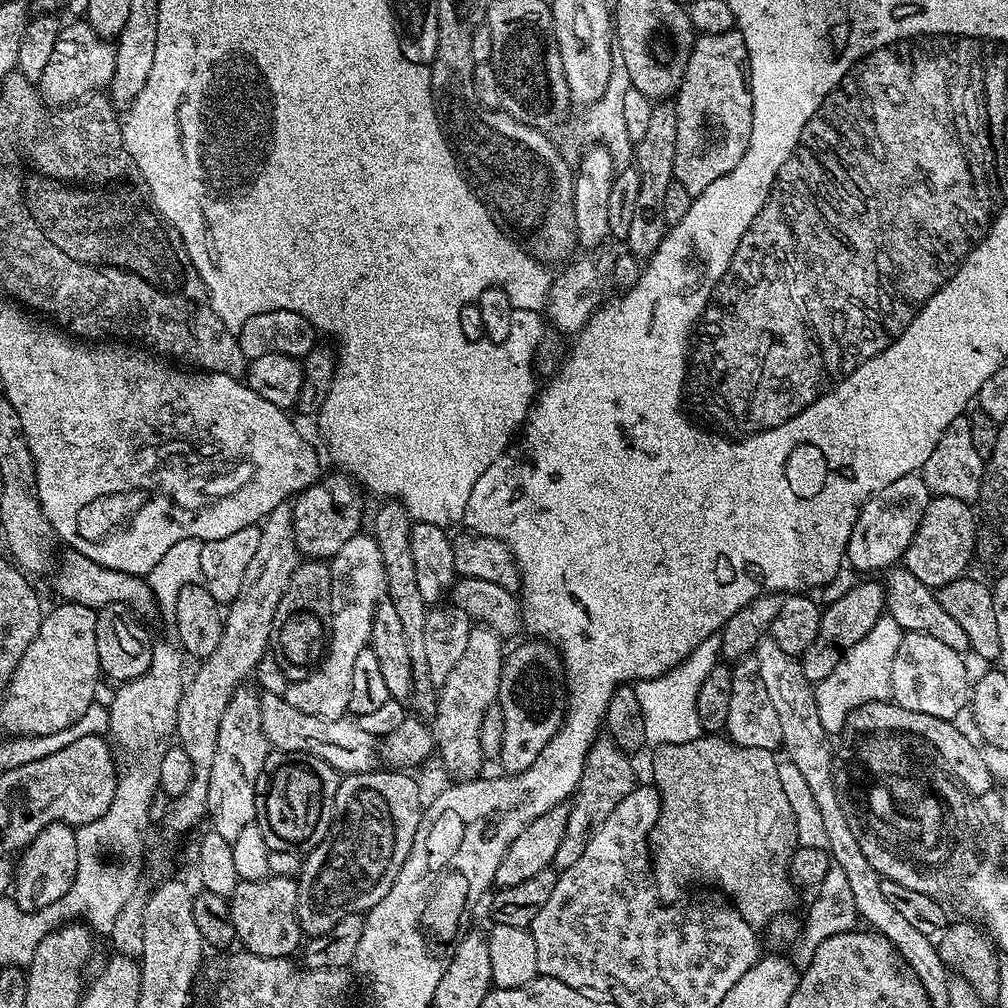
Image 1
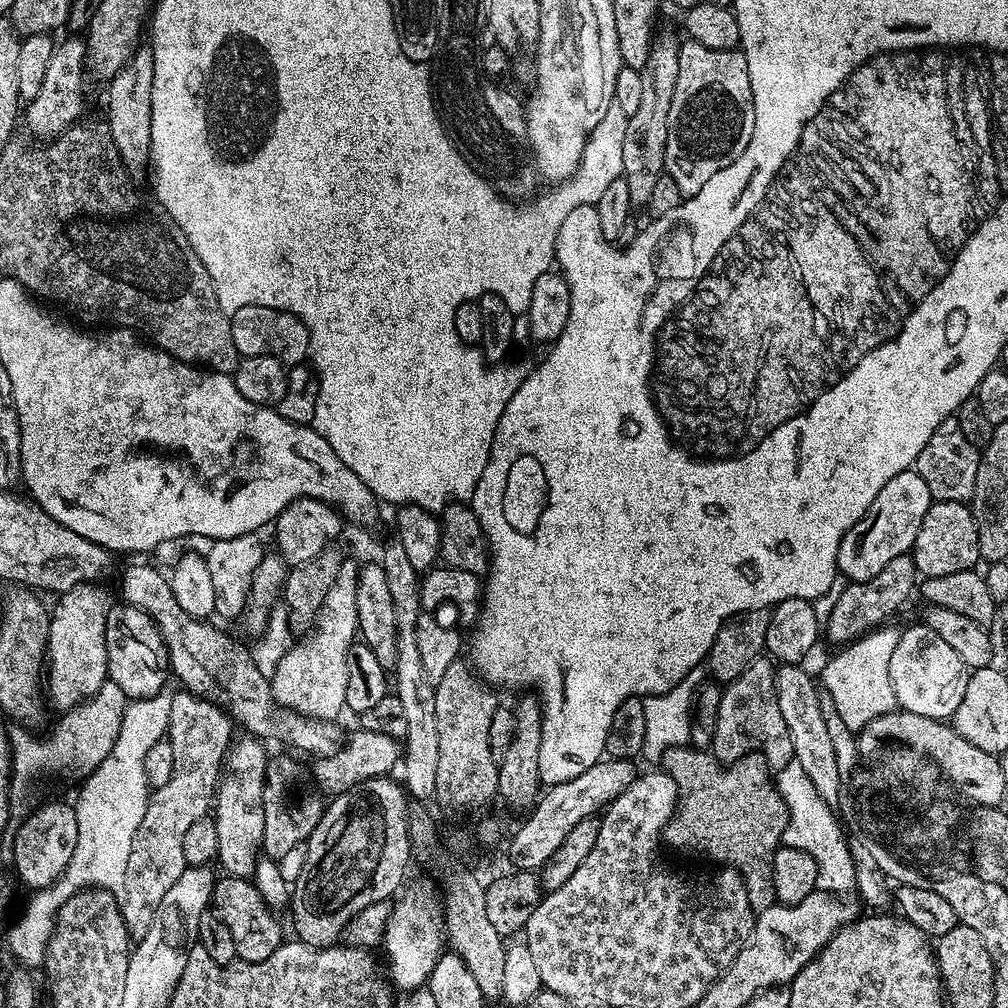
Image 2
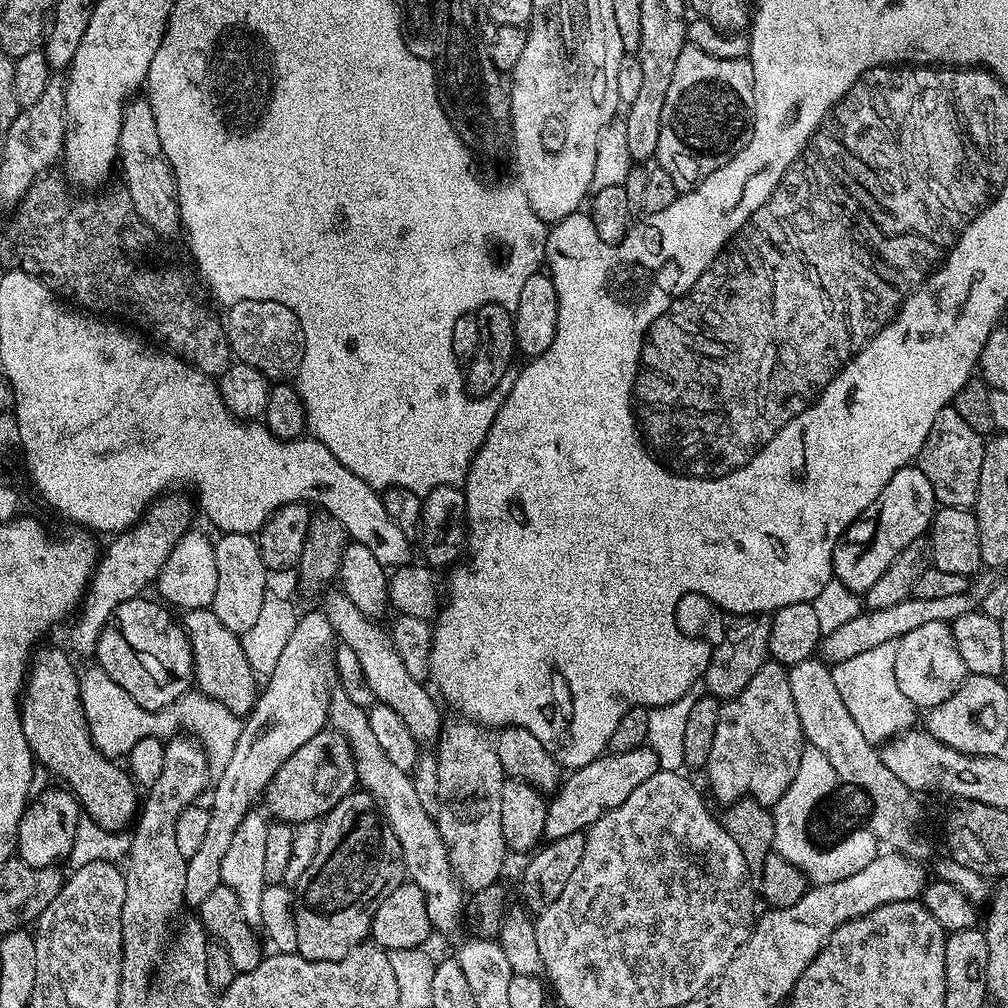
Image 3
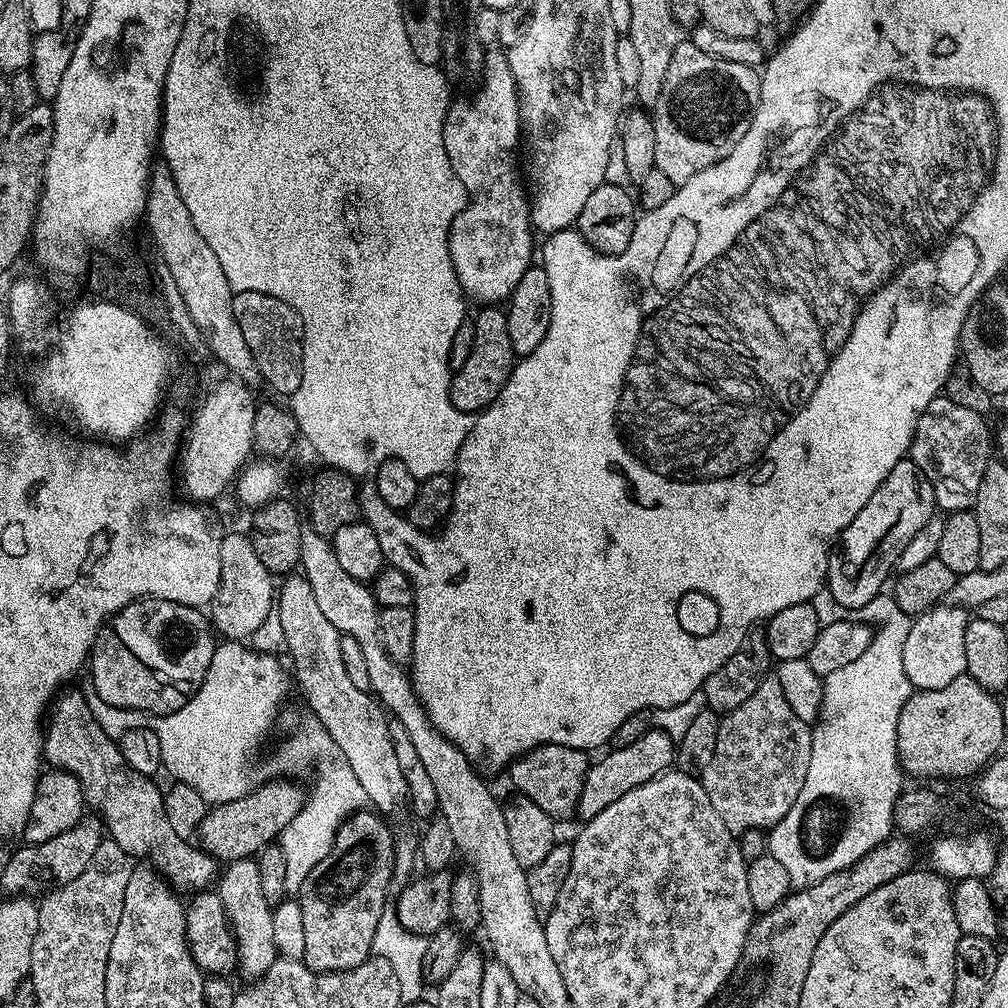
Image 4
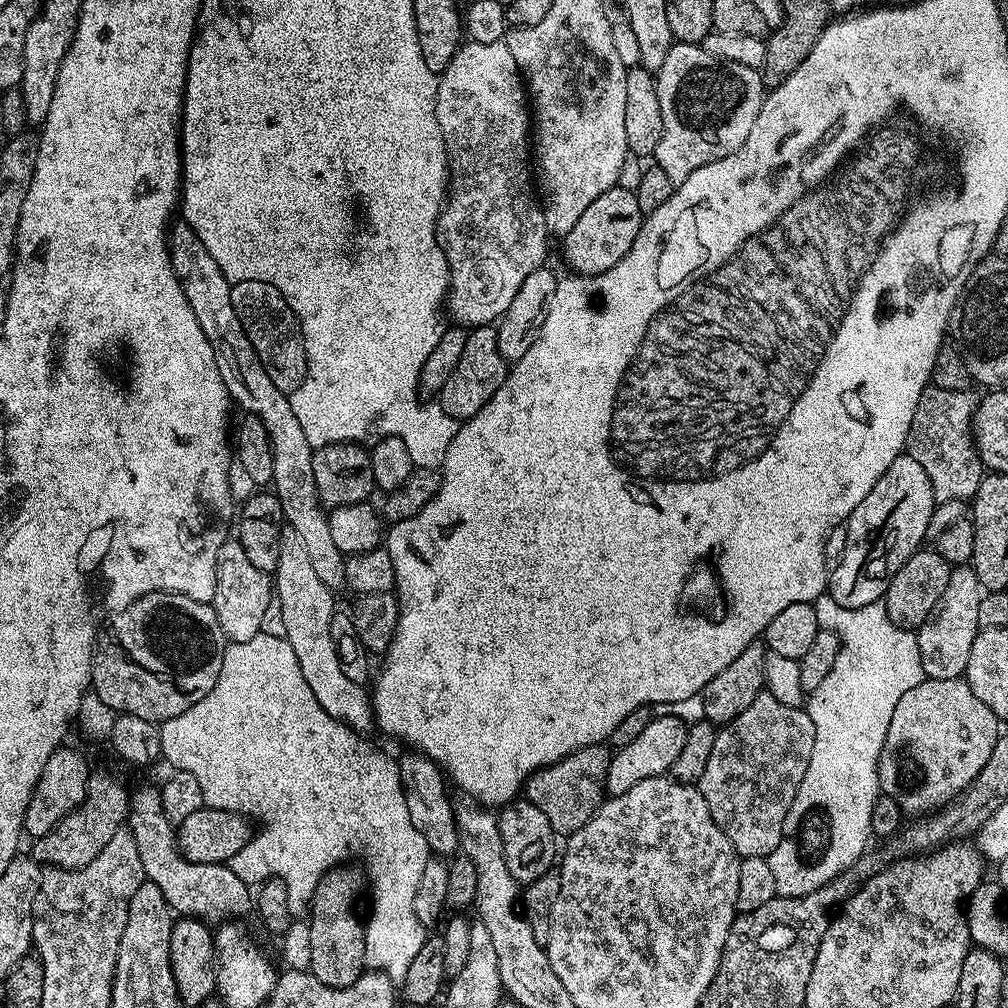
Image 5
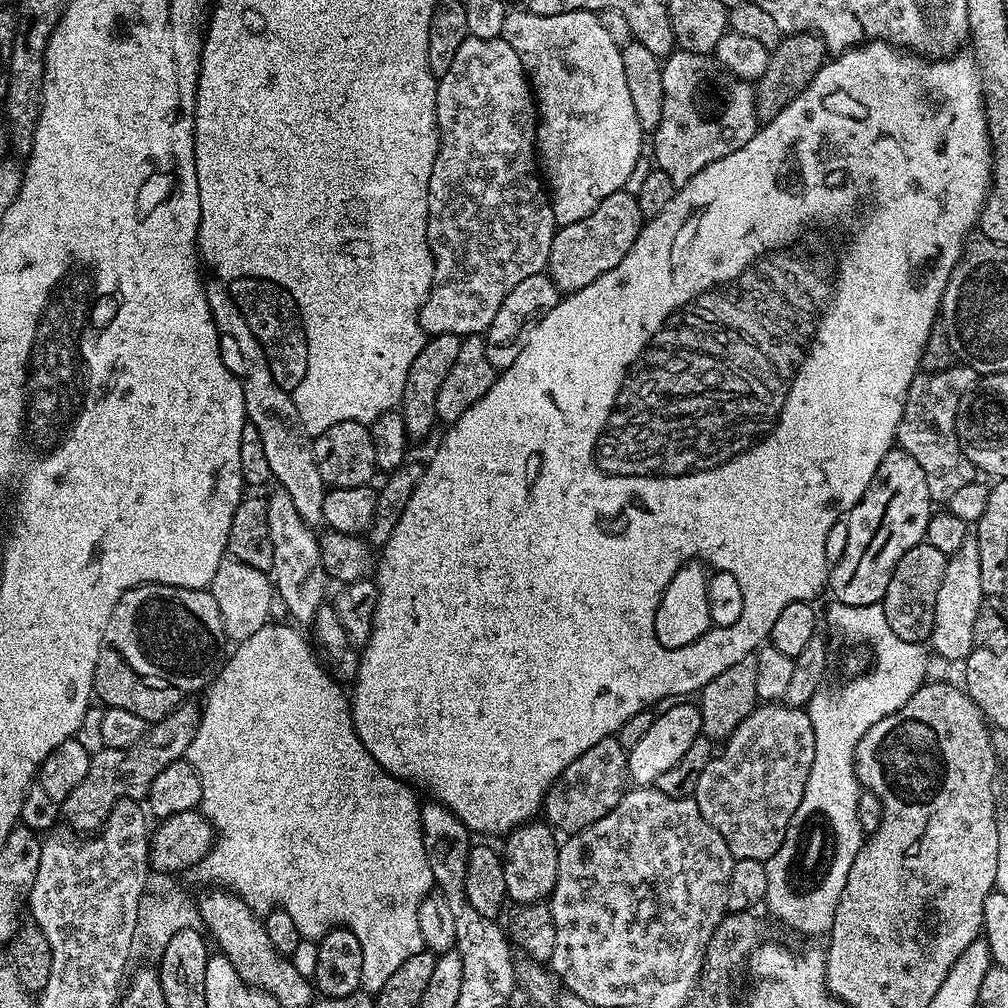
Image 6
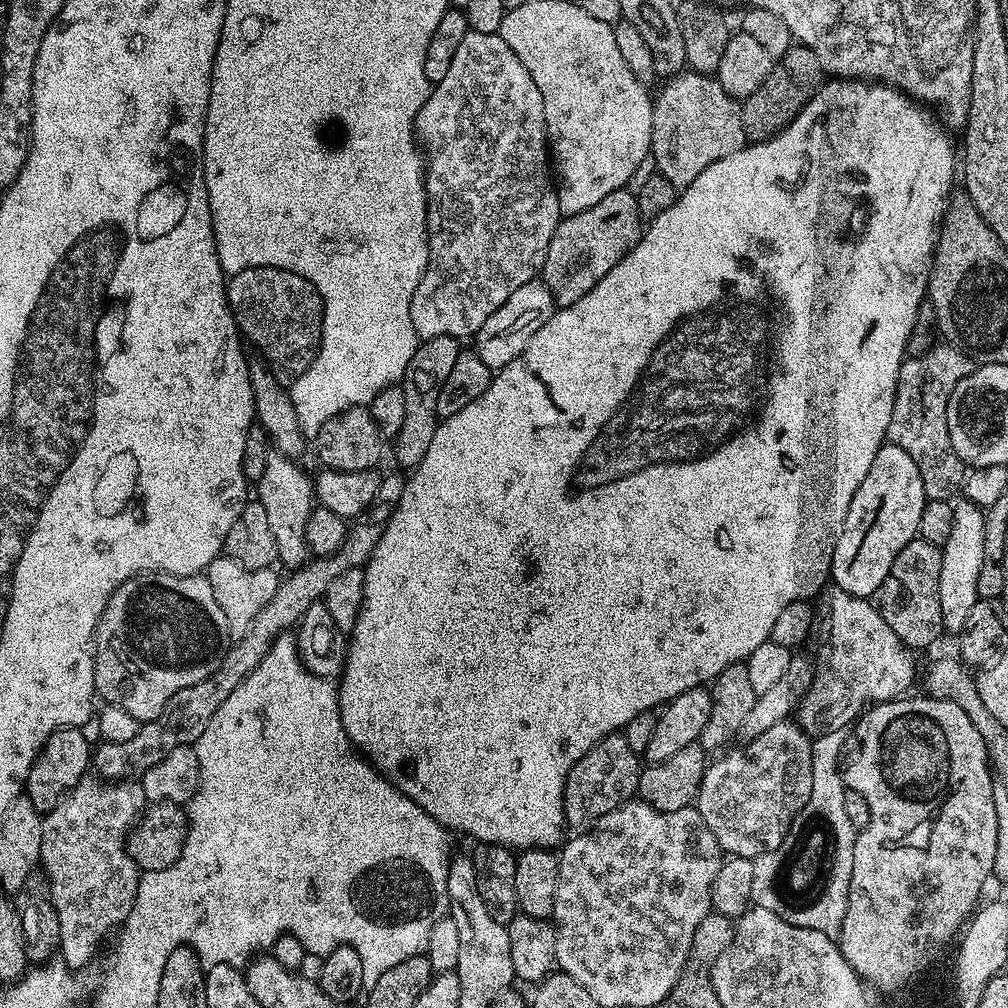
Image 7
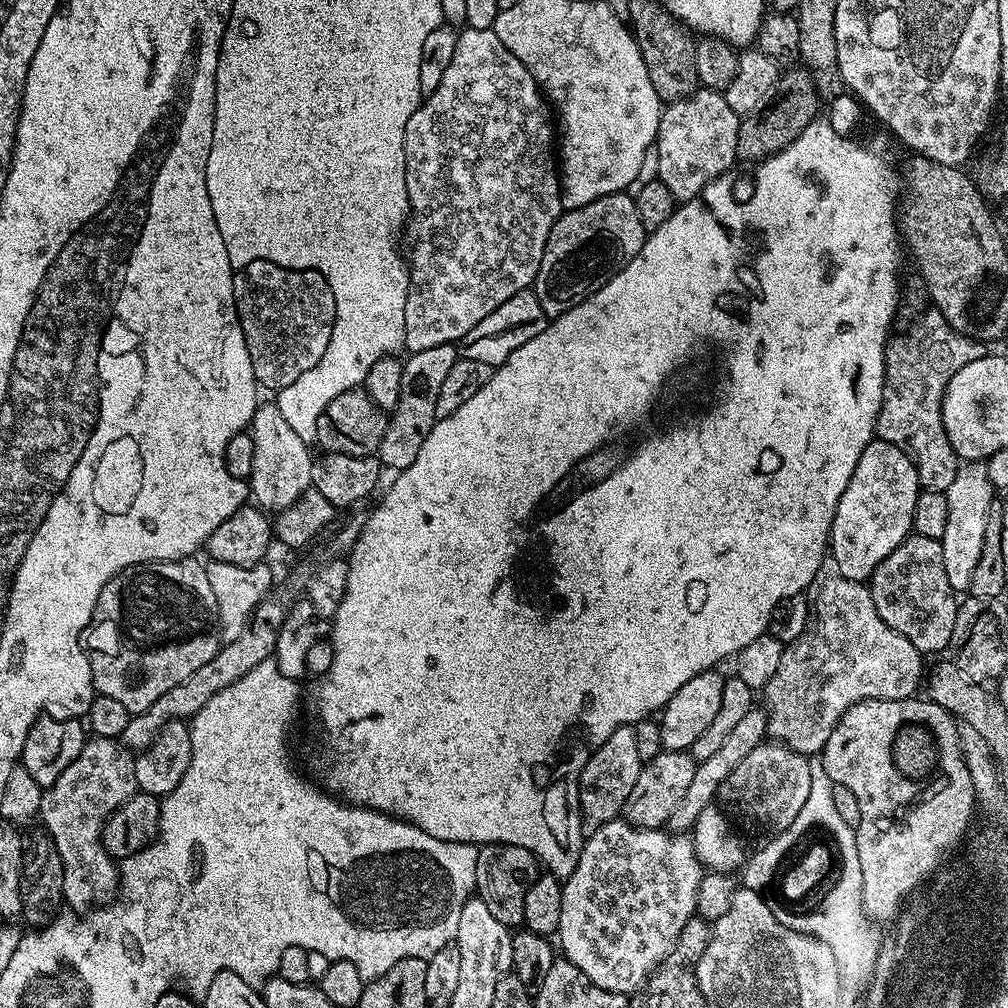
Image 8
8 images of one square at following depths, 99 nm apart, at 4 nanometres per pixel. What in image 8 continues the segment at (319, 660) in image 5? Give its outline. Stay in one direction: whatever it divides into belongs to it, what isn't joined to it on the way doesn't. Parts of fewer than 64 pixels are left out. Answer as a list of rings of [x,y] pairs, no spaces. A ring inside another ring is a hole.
[[[274,402],[261,403],[252,416],[250,431],[254,438],[254,470],[250,477],[252,496],[265,513],[285,512],[302,493],[312,487],[313,453],[310,445],[302,442],[286,422],[282,410]]]

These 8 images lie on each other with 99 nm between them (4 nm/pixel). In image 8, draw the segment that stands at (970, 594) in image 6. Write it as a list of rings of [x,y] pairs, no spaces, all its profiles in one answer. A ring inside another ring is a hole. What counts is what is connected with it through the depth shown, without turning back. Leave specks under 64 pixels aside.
[[[984,462],[961,463],[954,482],[950,482],[948,487],[946,495],[950,514],[946,517],[946,534],[942,534],[939,541],[942,546],[942,562],[946,565],[946,578],[950,578],[952,591],[957,594],[969,591],[974,566],[978,566],[978,558],[982,558],[982,542],[986,542],[986,518],[994,503],[992,494],[994,487],[987,476]]]

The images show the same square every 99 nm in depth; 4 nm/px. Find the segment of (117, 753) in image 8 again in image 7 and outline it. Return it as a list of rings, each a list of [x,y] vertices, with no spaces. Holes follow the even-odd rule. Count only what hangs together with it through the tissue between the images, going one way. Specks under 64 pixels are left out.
[[[85,778],[60,799],[54,810],[43,813],[40,851],[42,872],[48,878],[54,910],[57,911],[61,927],[58,952],[69,969],[86,967],[95,958],[100,943],[119,929],[134,906],[142,872],[128,856],[126,841],[132,825],[140,820],[145,809],[144,791],[135,779],[105,782],[100,778]]]

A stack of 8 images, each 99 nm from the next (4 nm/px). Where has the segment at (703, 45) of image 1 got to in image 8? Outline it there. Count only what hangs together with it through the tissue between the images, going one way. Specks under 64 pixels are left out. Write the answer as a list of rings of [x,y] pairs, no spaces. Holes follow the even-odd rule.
[[[700,88],[688,97],[669,103],[661,111],[654,145],[655,175],[677,202],[693,200],[712,180],[719,180],[738,157],[738,126],[742,117],[730,110],[724,95]]]

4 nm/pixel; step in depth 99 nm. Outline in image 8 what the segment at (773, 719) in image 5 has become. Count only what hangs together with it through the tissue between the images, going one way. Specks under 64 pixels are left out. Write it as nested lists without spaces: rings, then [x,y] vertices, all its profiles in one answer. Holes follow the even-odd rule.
[[[765,742],[759,744],[738,767],[730,773],[730,778],[722,782],[718,800],[729,813],[737,812],[744,820],[752,824],[761,824],[772,828],[773,833],[787,832],[790,822],[798,818],[798,810],[810,795],[809,757],[790,750],[785,744]]]

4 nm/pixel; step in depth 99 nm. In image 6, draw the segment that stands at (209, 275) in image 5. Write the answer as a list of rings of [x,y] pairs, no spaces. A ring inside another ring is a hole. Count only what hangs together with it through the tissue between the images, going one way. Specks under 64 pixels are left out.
[[[209,283],[206,288],[210,314],[218,330],[222,362],[226,370],[230,370],[230,374],[234,374],[234,378],[238,378],[242,386],[247,423],[252,424],[262,438],[262,447],[266,449],[266,459],[270,462],[272,480],[280,483],[277,485],[290,494],[298,514],[302,514],[304,521],[313,530],[319,529],[324,524],[322,502],[326,486],[314,462],[313,437],[309,436],[308,431],[302,426],[302,418],[298,418],[298,410],[292,401],[291,391],[274,382],[274,374],[270,374],[266,354],[258,338],[254,338],[254,330],[246,326],[246,318],[242,318],[242,310],[238,310],[231,291],[223,283],[215,283]]]

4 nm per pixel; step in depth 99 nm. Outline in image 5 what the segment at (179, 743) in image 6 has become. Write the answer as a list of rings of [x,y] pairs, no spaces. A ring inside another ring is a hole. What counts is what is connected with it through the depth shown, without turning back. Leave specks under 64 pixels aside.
[[[93,771],[88,778],[88,789],[84,800],[62,822],[50,830],[50,834],[37,837],[30,855],[39,864],[55,868],[80,869],[89,865],[102,852],[102,847],[114,836],[119,828],[125,827],[129,814],[129,793],[112,776]]]

